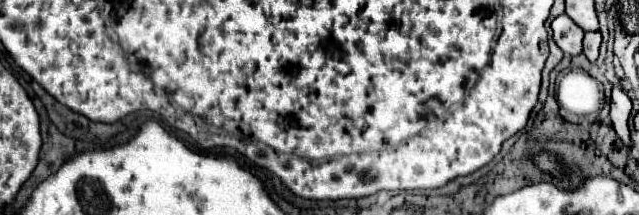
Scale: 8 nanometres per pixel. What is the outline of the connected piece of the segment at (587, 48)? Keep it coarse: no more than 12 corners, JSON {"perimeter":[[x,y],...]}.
{"perimeter":[[600,31],[584,35],[584,55],[590,63],[598,59]]}

